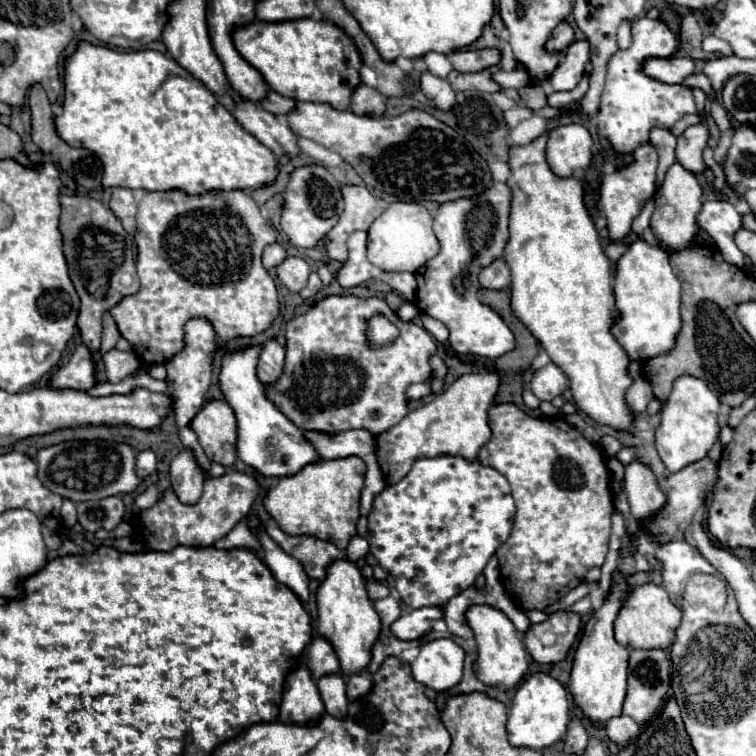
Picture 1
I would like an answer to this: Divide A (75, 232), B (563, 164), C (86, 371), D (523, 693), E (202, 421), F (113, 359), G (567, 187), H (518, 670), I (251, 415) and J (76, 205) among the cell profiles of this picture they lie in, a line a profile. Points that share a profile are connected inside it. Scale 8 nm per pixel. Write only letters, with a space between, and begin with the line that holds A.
A J
B
C
D
E
F
G
H
I

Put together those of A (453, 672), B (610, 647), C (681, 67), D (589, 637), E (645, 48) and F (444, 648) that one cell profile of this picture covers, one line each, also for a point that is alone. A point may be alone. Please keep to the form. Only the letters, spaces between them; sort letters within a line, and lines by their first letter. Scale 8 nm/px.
A F
B D
C
E

